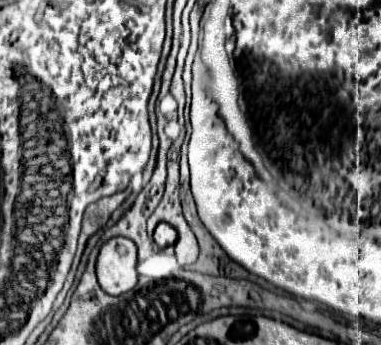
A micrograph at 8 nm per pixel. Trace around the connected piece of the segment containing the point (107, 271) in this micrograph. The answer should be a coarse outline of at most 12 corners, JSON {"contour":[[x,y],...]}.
{"contour":[[108,240],[96,262],[104,292],[120,296],[138,284],[136,244]]}

